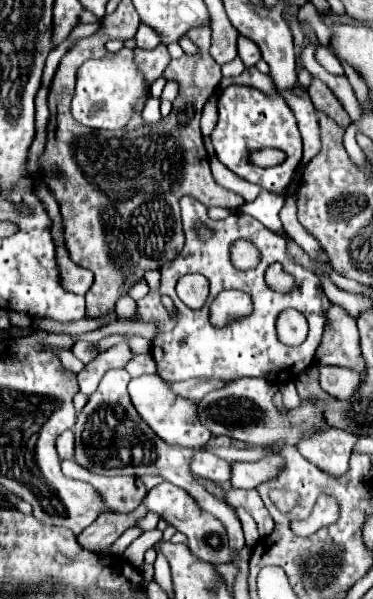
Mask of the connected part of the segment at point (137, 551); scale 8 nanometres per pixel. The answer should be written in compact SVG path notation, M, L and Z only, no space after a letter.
M158 529L148 531L148 533L144 531L138 539L134 539L134 541L128 545L128 549L124 551L124 559L126 559L130 565L140 567L140 565L144 563L144 553L146 553L150 547L154 547L160 539L162 539L162 533L160 533Z

